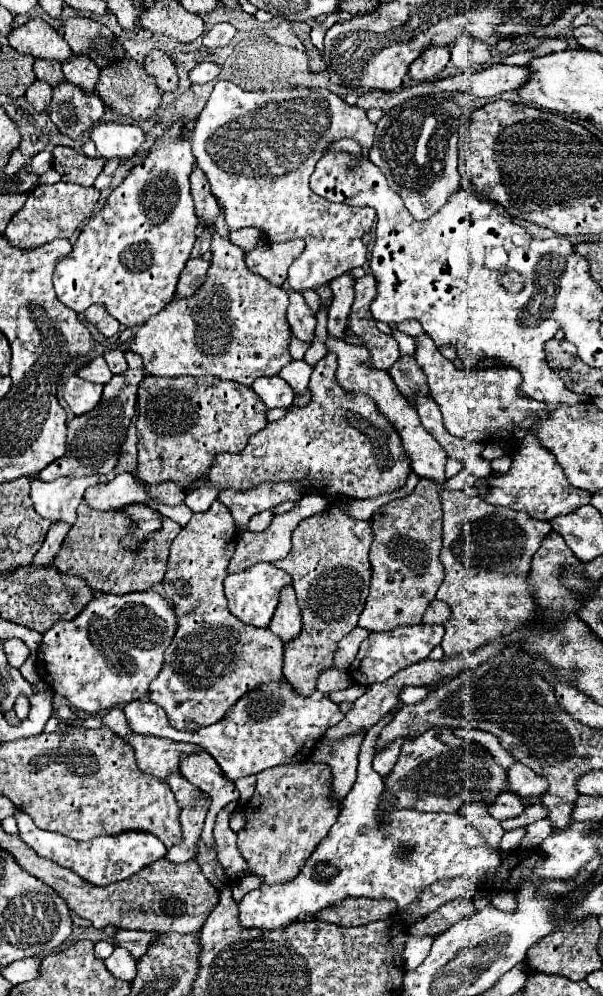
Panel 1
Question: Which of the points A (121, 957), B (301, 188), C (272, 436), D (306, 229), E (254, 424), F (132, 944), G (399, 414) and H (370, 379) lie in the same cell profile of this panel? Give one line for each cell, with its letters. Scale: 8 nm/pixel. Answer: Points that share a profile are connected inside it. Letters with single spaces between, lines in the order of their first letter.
A
B D
C
E
F
G H

